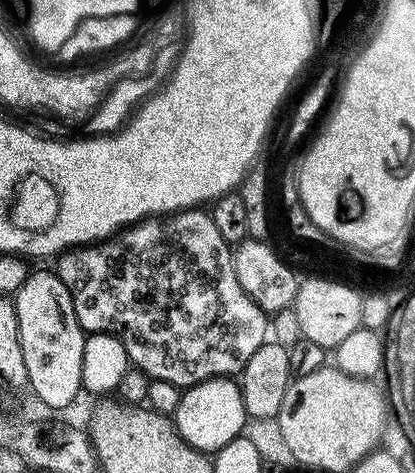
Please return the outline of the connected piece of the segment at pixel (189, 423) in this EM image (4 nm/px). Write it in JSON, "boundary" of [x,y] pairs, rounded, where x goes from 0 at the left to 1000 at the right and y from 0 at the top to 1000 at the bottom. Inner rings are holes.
{"boundary":[[[561,797],[504,799],[470,816],[439,825],[434,854],[419,867],[414,890],[431,922],[460,943],[489,956],[523,956],[561,926],[576,924],[598,899],[583,818]]]}

